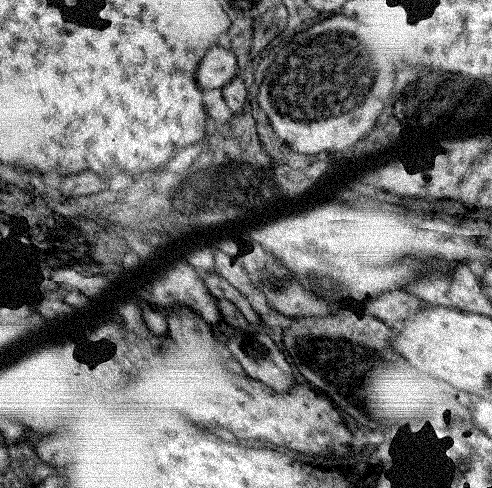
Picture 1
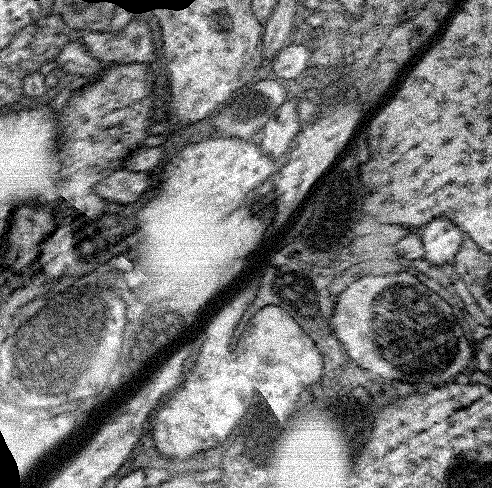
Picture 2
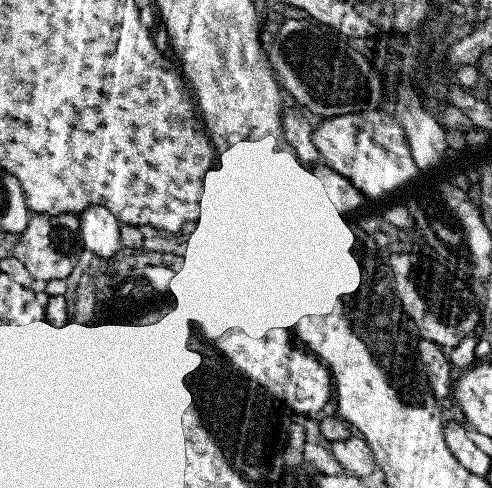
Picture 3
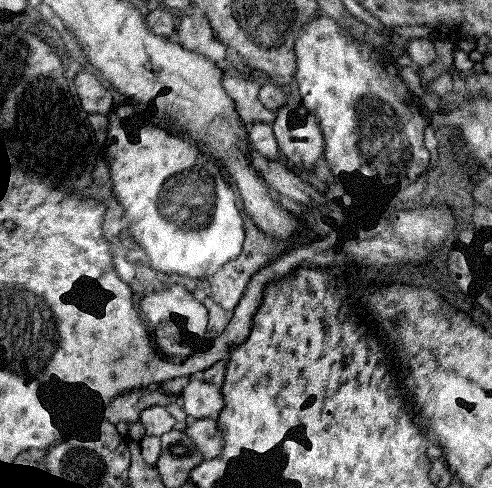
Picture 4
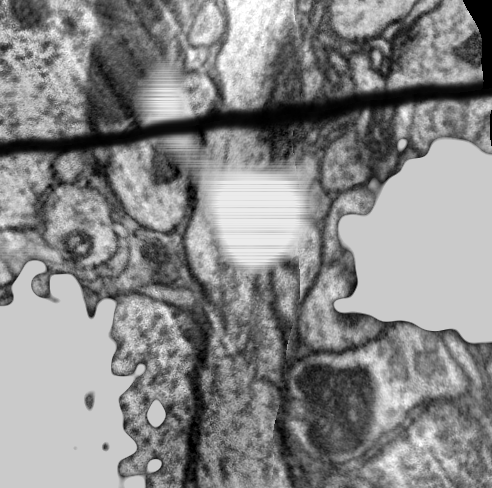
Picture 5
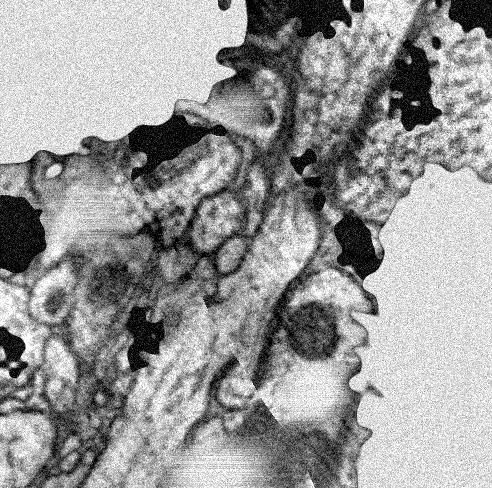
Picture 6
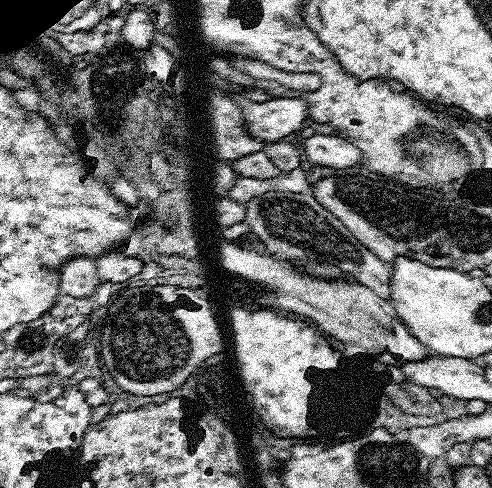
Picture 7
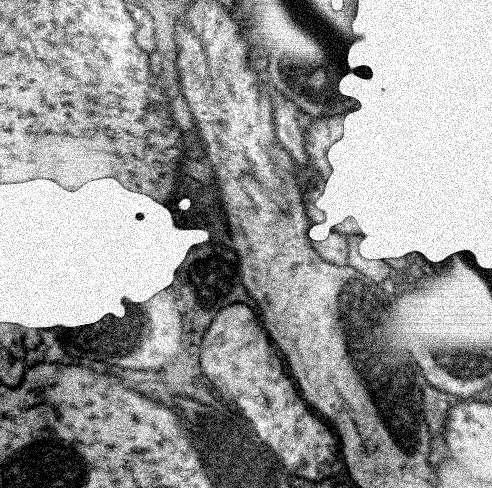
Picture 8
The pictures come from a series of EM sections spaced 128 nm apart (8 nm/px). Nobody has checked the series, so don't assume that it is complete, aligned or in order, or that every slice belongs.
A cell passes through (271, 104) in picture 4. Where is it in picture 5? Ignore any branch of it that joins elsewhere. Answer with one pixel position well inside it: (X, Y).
(319, 199)

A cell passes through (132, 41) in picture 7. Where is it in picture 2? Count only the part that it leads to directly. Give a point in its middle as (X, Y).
(291, 61)

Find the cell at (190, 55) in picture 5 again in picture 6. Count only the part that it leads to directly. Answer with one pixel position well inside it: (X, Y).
(232, 419)

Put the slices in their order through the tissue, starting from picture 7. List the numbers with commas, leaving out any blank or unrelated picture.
7, 1, 2, 8, 3, 5, 6, 4

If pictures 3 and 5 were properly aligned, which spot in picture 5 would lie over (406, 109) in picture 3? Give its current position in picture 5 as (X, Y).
(392, 347)

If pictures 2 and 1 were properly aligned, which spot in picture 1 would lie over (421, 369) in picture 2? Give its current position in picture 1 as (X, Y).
(362, 57)

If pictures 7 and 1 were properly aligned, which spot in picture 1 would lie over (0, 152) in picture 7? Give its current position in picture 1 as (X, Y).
(48, 101)

